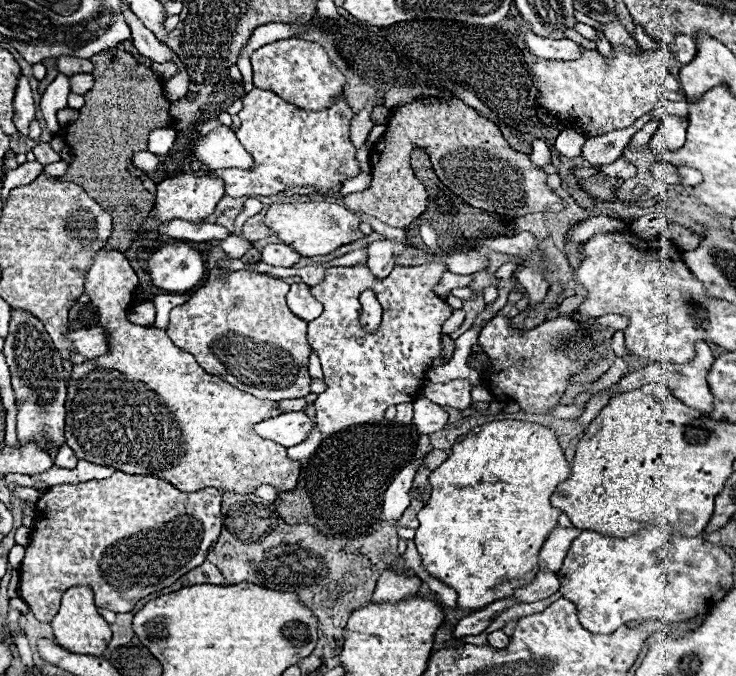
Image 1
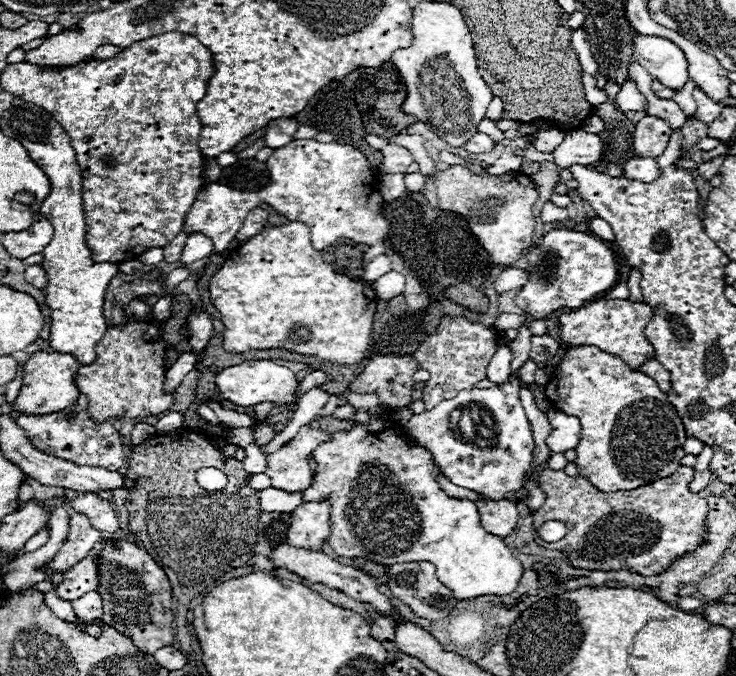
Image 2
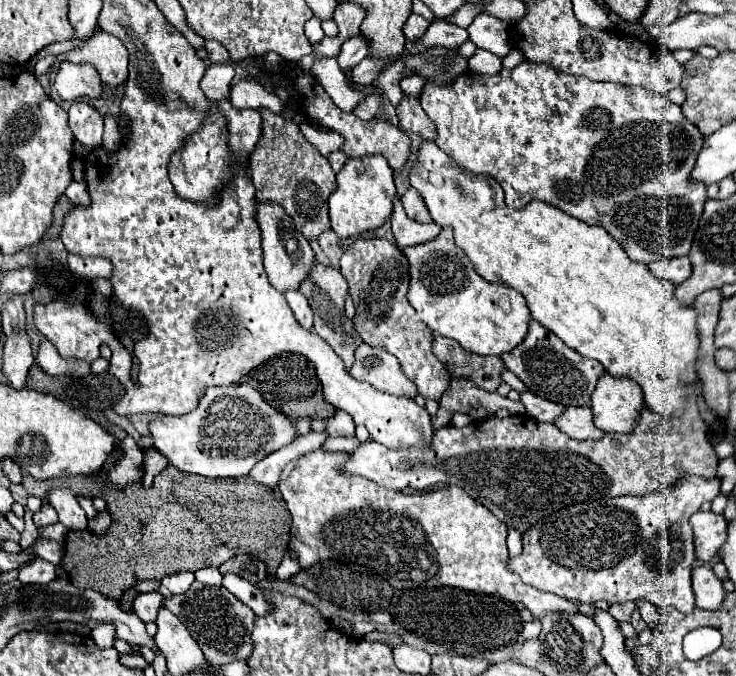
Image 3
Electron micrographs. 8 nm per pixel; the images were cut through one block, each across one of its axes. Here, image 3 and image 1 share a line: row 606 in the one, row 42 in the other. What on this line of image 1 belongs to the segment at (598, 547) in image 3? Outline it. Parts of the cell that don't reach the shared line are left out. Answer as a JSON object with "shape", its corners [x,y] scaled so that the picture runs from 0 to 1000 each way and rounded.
{"shape":[[[918,53],[916,65],[902,65],[902,62],[897,62],[897,59],[891,59],[891,62],[894,62],[899,71],[913,74],[913,77],[918,80],[916,89],[921,89],[924,95],[935,95],[935,92],[940,92],[943,83],[946,83],[946,62],[943,62],[938,53]]]}

